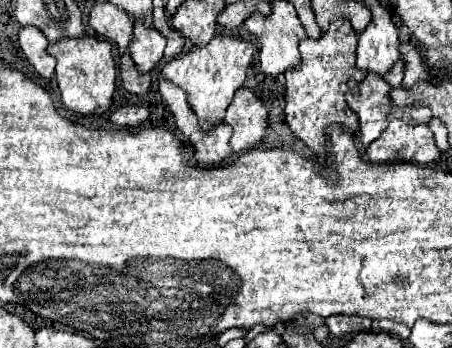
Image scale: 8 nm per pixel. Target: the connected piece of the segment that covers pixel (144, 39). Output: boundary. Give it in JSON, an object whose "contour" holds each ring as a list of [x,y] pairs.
{"contour":[[[141,19],[135,21],[129,53],[131,53],[137,69],[143,73],[153,71],[155,65],[163,59],[163,49],[165,49],[165,37],[159,31],[145,27],[145,23]]]}

